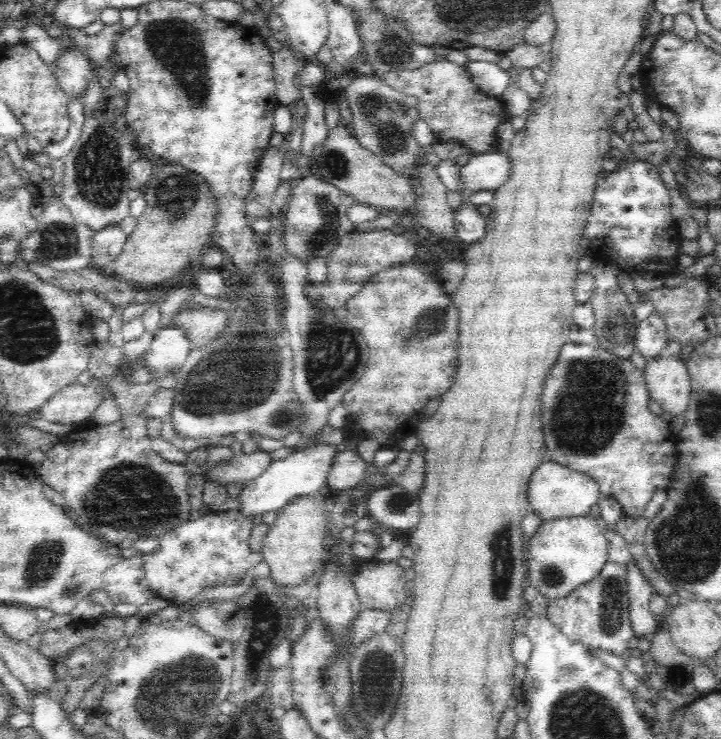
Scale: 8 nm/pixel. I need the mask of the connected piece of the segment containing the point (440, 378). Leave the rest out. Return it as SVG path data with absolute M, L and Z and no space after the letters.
M416 262L395 265L375 274L356 296L346 301L344 306L334 310L334 315L346 326L356 329L368 343L368 362L352 388L344 394L342 404L348 410L346 417L346 438L350 447L355 447L360 439L374 439L382 448L396 447L404 438L417 434L418 416L427 402L448 392L455 379L458 358L459 316L439 277L425 270Z

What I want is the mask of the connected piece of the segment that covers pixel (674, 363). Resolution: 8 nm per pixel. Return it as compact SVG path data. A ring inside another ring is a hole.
M658 356L649 360L643 370L650 398L672 416L688 410L691 378L682 360Z

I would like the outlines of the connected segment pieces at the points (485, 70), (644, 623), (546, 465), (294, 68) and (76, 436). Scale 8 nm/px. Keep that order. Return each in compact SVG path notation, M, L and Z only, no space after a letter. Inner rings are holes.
M470 61L465 66L475 85L484 94L501 98L508 90L510 84L508 71L500 68L496 63Z
M633 563L626 564L627 594L629 597L629 621L635 636L646 636L660 630L662 624L654 619L649 605L655 595L642 571Z
M551 461L543 462L536 468L528 486L528 513L536 513L543 522L589 515L599 500L600 488L588 474L578 473Z
M288 46L272 53L276 97L280 105L290 107L301 96L298 89L298 71L307 63L304 58L297 58Z
M159 390L150 396L148 406L140 414L122 414L120 420L107 425L76 427L67 435L59 438L46 452L42 466L34 473L44 485L50 486L64 497L65 510L69 518L86 532L102 538L103 542L118 544L123 540L138 541L140 538L164 538L180 524L189 521L191 509L188 494L188 481L191 478L182 465L165 462L155 454L151 438L146 432L149 418L169 419L174 402L172 390Z

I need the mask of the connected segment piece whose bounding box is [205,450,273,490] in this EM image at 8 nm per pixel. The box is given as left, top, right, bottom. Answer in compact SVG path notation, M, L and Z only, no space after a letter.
M264 450L248 455L234 455L228 463L206 472L205 476L207 480L232 490L238 481L246 486L259 478L272 462L270 454Z

